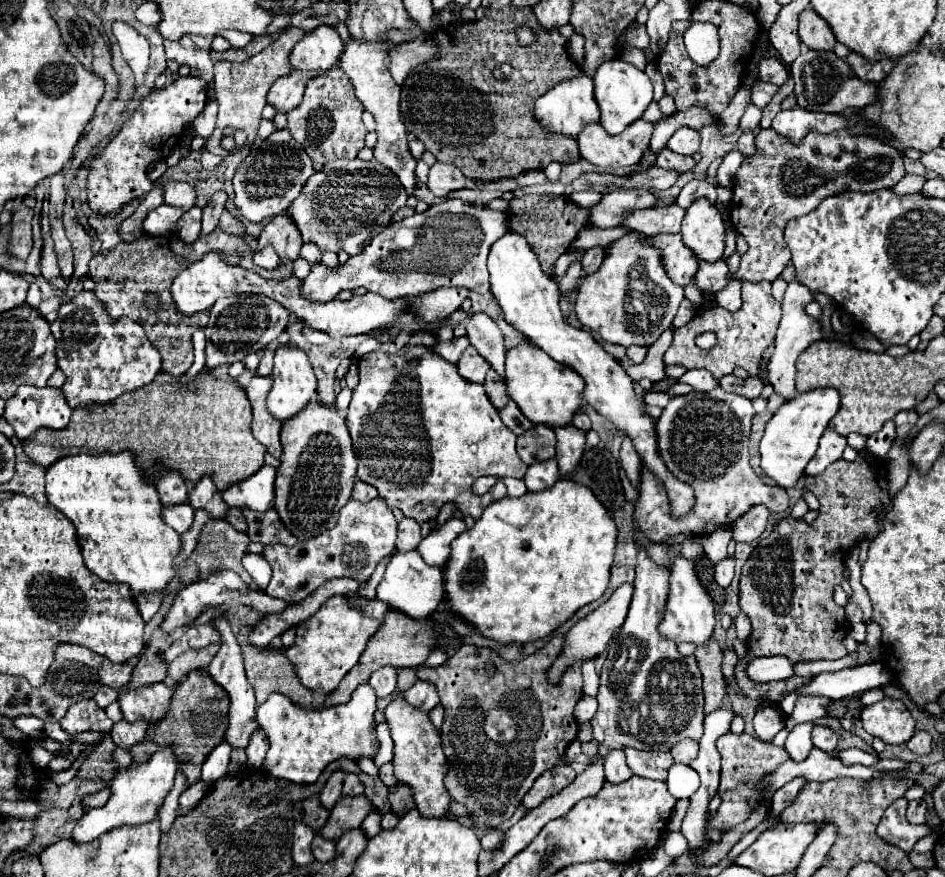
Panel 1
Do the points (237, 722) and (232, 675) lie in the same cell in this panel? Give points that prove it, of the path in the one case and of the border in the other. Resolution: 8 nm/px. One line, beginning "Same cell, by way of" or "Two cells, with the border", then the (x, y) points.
Same cell, by way of (242, 699)

